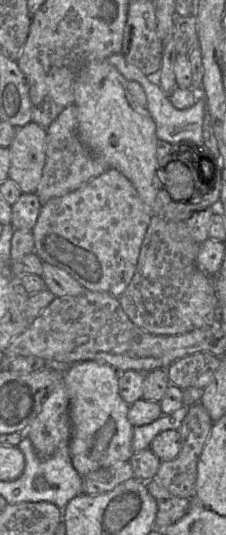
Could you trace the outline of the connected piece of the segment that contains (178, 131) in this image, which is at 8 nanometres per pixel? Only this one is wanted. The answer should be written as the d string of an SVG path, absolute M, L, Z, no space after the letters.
M122 52L108 57L107 61L128 81L136 81L143 87L147 97L147 108L155 122L156 135L159 140L166 141L171 145L179 144L181 142L190 142L196 146L204 147L202 127L206 114L207 102L203 95L199 95L199 99L192 107L185 110L179 110L172 105L169 100L169 95L167 95L160 86L154 84L137 67L126 61Z

